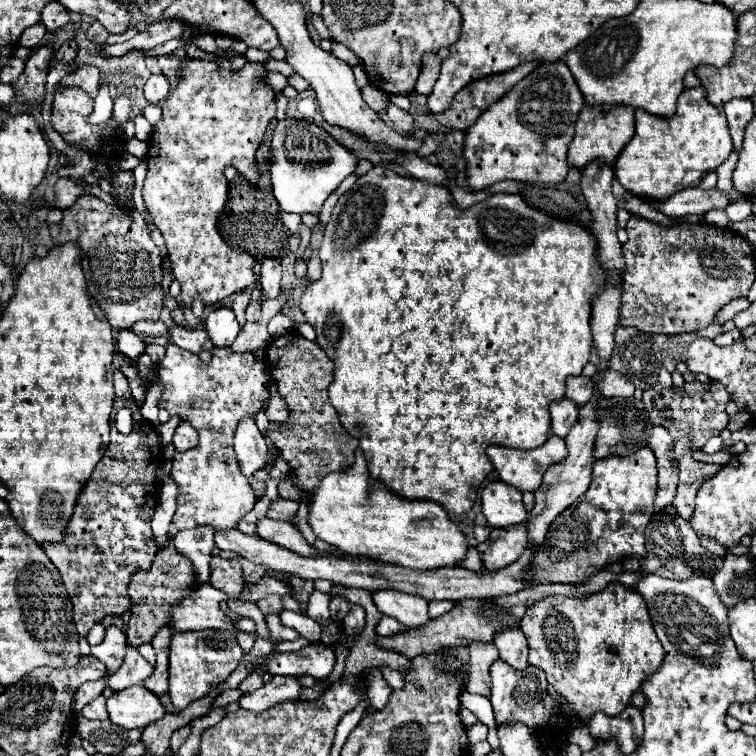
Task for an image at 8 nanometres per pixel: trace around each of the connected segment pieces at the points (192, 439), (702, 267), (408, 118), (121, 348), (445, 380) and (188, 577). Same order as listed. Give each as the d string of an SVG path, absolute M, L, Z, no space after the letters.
M181 422L175 430L173 444L175 444L177 452L187 452L189 448L195 448L197 446L197 430L191 424Z
M631 216L625 226L629 240L623 244L625 272L623 272L623 302L619 322L635 326L651 334L681 334L697 332L709 326L715 314L733 298L747 296L755 282L755 254L745 238L731 230L715 228L709 224L673 224L661 226L639 216Z
M387 102L387 116L389 116L389 120L405 134L405 132L411 132L413 130L413 116L411 116L411 112L407 112L407 110L401 110L399 106L395 106L393 102Z
M119 330L115 344L117 344L117 352L131 358L139 358L145 352L145 342L137 338L137 334L131 330Z
M373 166L363 174L355 188L345 192L333 208L331 220L325 228L325 238L319 250L323 274L311 282L301 296L301 310L307 322L317 332L317 344L327 352L335 364L335 378L329 386L329 400L339 412L345 430L359 440L359 448L365 454L371 478L379 478L385 486L409 500L435 500L449 512L463 514L473 506L471 492L491 472L491 462L485 448L491 444L503 444L511 448L537 448L549 438L551 418L549 404L565 396L565 378L581 374L583 366L591 358L591 312L593 298L601 294L605 286L605 274L597 256L597 240L591 230L575 224L573 220L561 220L549 216L527 204L521 194L493 194L471 208L461 210L451 196L449 182L455 182L455 168L445 170L445 184L429 184L419 178L401 176L385 166Z
M169 536L169 544L161 548L161 552L155 554L155 560L149 570L135 572L131 576L129 584L129 596L131 596L131 616L127 622L127 644L139 646L143 642L151 642L151 638L159 632L161 626L169 624L169 612L173 612L173 604L181 602L193 588L197 586L197 580L193 580L193 564L185 560L175 548L173 548L173 538Z

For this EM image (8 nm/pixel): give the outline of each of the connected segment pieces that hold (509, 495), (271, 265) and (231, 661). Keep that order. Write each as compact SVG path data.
M501 480L489 482L481 494L481 510L493 528L507 528L527 518L521 492Z
M275 258L261 260L261 292L265 298L277 298L281 292L281 262Z
M221 630L175 632L171 638L171 656L169 656L169 694L173 706L177 710L183 710L187 704L209 694L217 684L229 678L229 674L237 668L241 656L243 650L231 632Z

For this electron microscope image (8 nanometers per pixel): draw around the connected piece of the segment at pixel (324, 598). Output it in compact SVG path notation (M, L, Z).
M313 590L313 592L309 594L309 600L307 600L307 614L309 614L313 620L317 620L321 626L331 624L329 602L331 602L331 596L325 594L325 592Z

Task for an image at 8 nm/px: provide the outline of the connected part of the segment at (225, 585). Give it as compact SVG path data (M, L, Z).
M213 556L211 560L211 580L209 580L217 590L227 592L231 598L243 588L241 580L241 566L233 560L225 560L221 556Z

